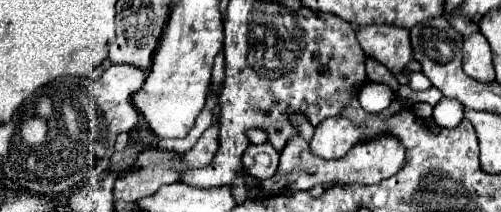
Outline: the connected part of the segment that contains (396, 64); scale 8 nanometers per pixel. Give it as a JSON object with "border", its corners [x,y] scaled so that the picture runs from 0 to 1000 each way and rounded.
{"border":[[[749,113],[749,123],[713,123],[709,160],[733,274],[760,292],[764,311],[776,321],[800,401],[814,401],[814,373],[802,330],[816,283],[824,283],[816,142],[776,113]]]}

